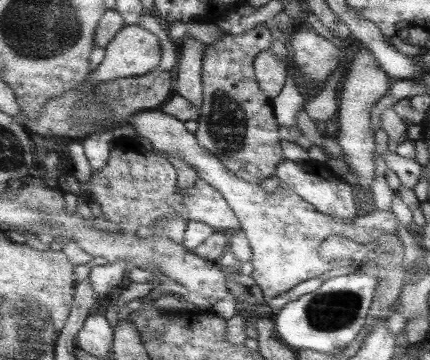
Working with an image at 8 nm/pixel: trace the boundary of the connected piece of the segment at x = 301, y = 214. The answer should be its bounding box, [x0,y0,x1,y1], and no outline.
[16,71,398,301]

